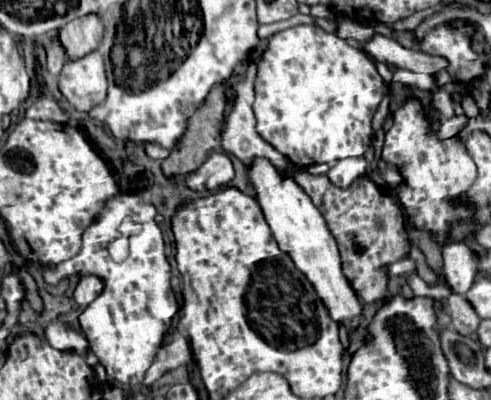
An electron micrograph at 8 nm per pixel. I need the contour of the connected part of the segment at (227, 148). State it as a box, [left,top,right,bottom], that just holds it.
[221,61,289,170]

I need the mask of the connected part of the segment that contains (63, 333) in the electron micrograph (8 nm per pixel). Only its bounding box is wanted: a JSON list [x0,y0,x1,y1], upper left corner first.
[45,322,89,356]

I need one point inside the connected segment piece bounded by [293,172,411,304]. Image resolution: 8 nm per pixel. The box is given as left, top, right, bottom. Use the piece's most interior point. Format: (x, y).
(368, 226)

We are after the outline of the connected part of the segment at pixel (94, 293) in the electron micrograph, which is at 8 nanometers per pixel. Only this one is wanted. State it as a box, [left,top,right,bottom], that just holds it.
[73,274,105,306]

